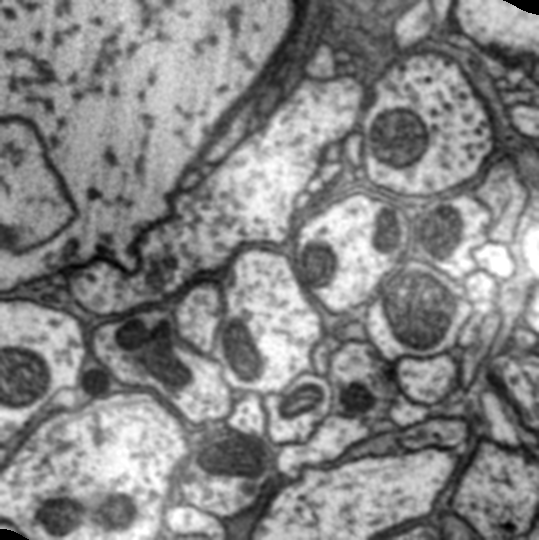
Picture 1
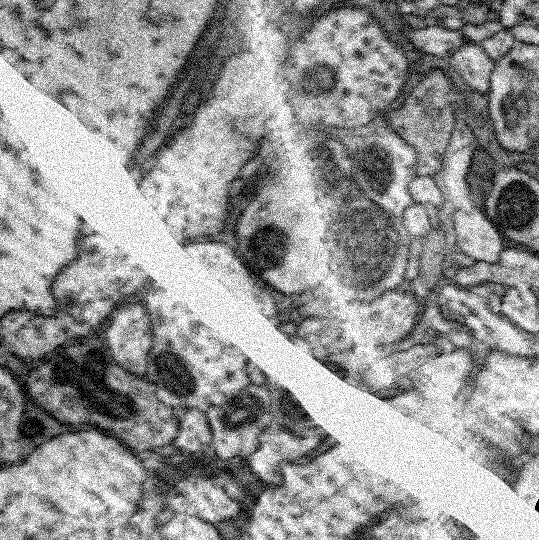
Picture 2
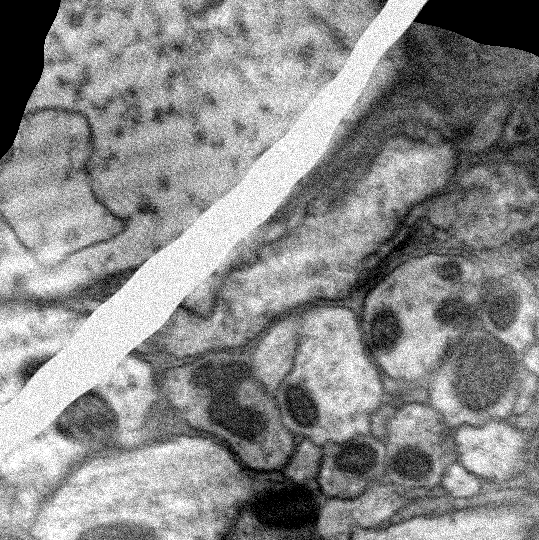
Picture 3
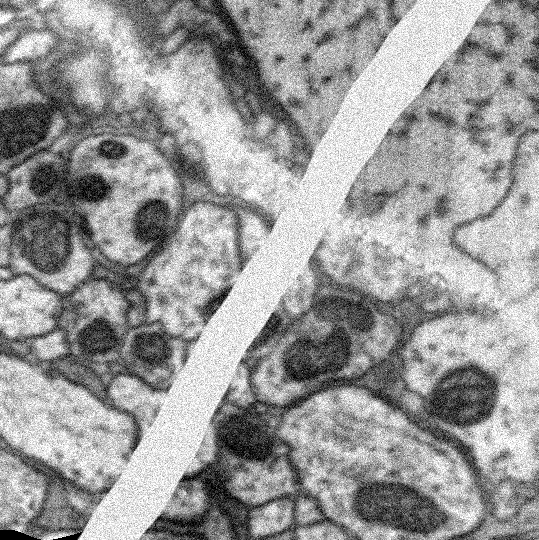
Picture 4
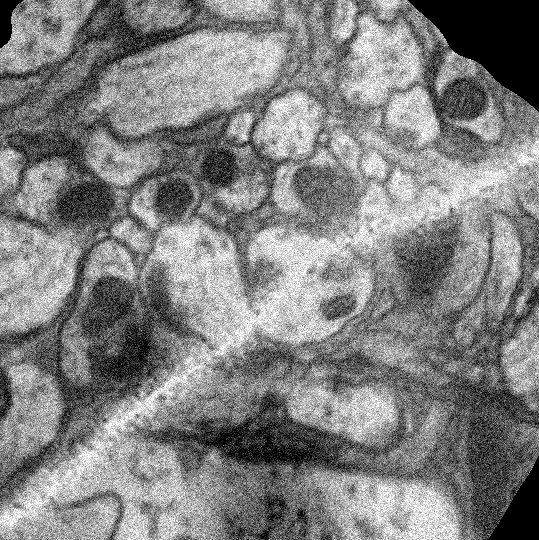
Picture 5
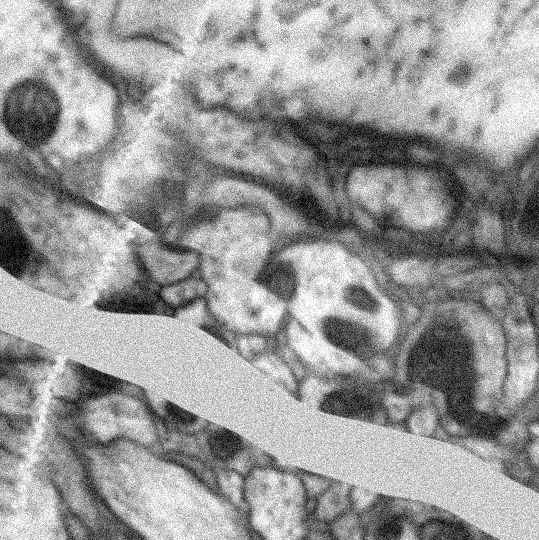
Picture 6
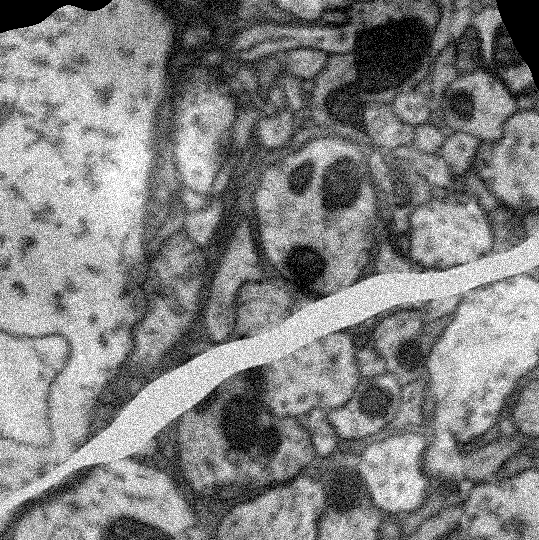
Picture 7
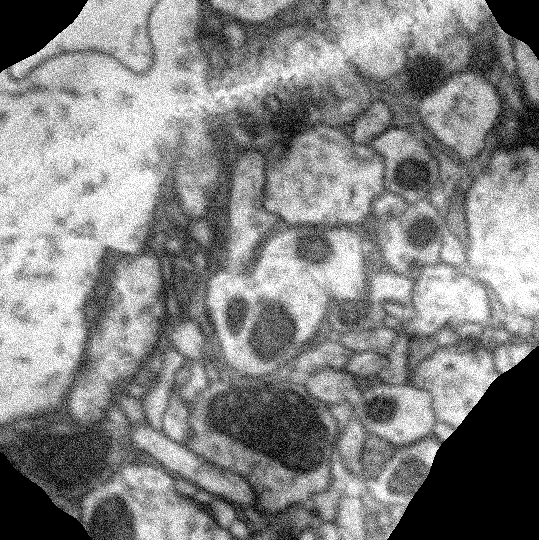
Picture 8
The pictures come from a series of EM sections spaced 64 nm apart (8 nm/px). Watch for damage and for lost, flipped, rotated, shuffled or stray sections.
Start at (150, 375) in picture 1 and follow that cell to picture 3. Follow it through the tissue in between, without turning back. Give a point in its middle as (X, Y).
(216, 393)

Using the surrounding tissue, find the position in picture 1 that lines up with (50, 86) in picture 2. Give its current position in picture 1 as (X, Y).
(134, 73)

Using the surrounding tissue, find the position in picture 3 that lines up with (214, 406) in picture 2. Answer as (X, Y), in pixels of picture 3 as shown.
(329, 443)

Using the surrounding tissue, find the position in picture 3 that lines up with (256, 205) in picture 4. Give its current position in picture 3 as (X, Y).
(292, 304)

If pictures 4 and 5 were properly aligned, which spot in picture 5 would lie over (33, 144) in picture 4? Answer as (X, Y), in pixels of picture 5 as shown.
(400, 244)

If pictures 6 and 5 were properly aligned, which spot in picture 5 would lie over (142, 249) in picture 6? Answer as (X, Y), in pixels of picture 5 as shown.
(85, 273)

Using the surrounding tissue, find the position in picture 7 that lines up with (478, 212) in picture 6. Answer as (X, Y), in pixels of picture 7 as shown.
(211, 52)

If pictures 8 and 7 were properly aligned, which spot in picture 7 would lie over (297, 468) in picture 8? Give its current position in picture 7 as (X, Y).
(412, 20)

